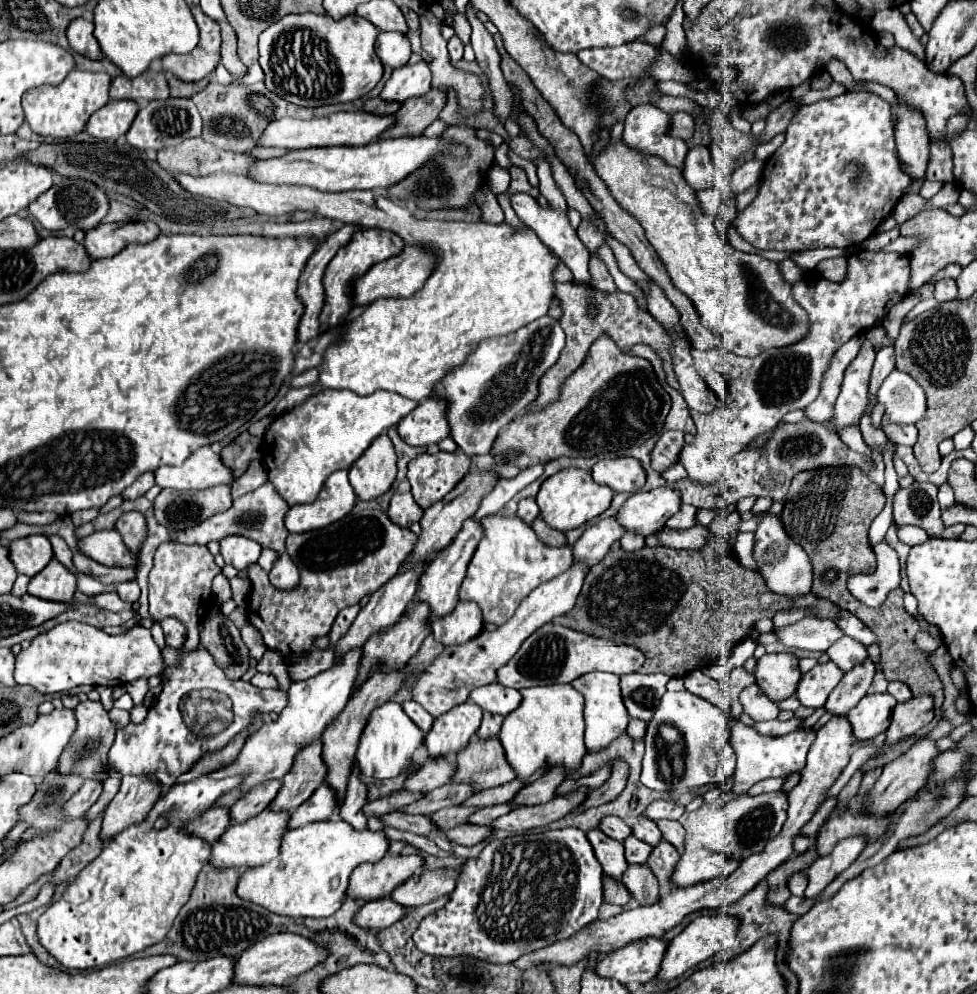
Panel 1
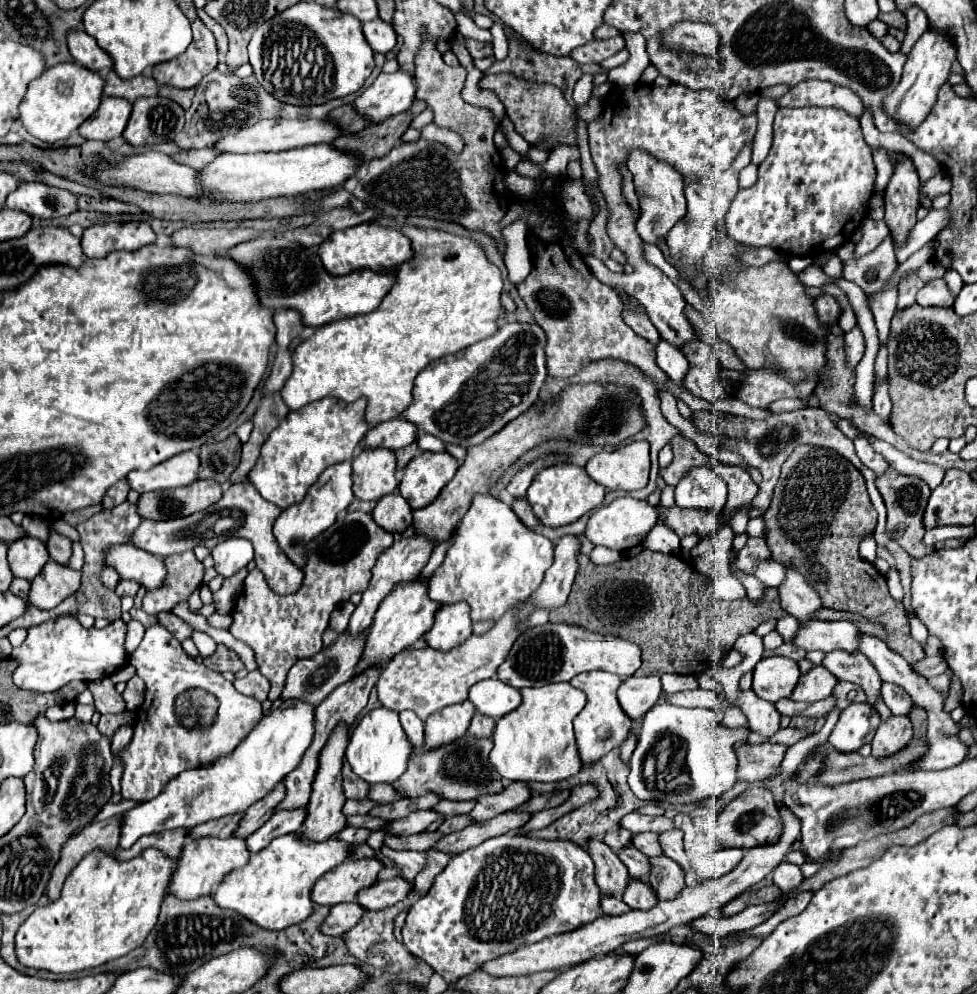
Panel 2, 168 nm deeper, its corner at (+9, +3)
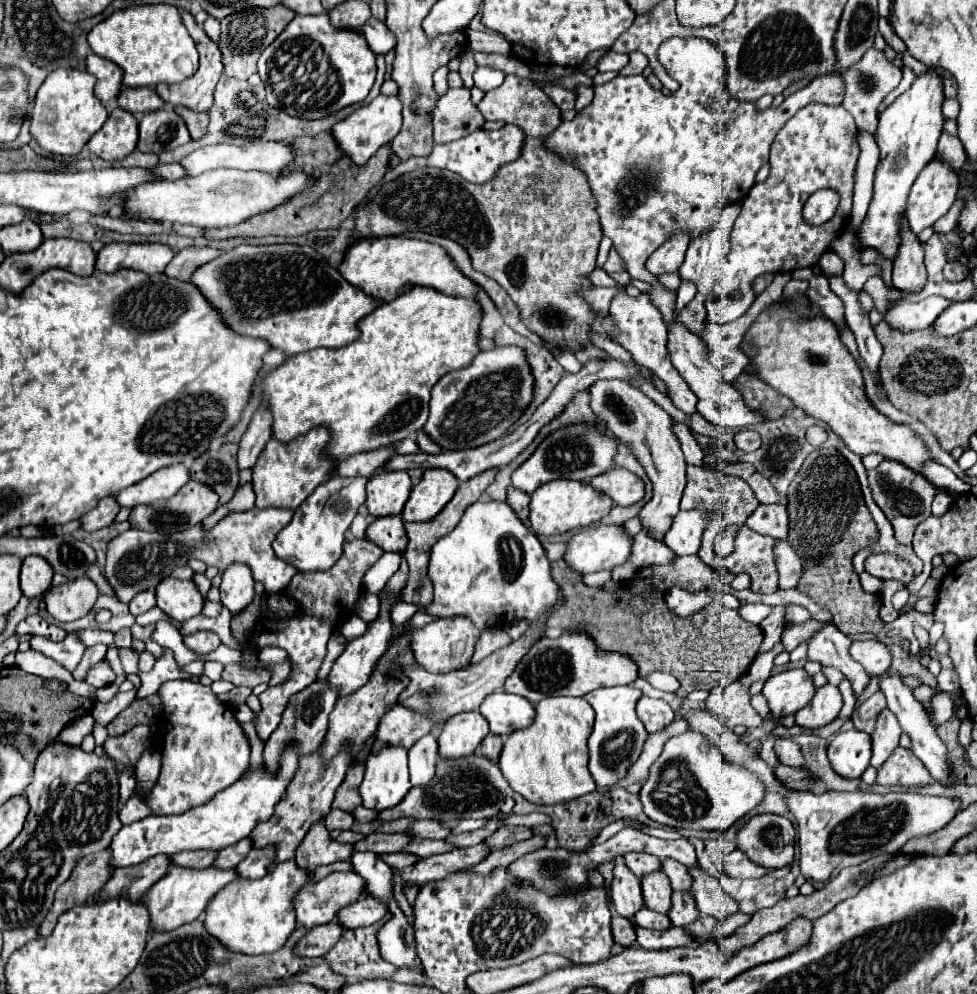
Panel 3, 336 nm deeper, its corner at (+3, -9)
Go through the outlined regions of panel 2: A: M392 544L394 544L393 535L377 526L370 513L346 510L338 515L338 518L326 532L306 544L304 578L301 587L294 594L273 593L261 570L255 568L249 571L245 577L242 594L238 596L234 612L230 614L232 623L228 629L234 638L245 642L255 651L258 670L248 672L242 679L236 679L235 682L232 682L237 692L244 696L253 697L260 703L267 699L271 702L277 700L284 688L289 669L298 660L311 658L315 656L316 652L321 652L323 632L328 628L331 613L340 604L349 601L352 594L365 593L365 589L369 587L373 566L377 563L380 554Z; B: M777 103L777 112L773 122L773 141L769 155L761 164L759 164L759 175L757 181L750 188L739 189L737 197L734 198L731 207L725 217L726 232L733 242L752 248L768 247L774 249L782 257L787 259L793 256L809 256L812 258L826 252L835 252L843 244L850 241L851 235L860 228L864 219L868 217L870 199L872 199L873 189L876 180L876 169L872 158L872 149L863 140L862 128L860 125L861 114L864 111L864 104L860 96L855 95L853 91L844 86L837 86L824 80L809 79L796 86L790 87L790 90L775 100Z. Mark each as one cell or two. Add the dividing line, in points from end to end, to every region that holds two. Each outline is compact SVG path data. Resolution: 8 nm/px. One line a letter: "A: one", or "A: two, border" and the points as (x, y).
A: two, border (258, 670), (268, 681), (268, 698)
B: two, border (778, 108), (804, 105), (839, 107), (858, 120)

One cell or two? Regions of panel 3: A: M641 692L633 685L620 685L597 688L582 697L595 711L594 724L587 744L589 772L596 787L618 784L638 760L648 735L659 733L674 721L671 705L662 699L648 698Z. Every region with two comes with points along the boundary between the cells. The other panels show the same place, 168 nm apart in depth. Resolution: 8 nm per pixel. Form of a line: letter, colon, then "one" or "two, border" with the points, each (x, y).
A: two, border (642, 695), (636, 702), (635, 712), (648, 734)

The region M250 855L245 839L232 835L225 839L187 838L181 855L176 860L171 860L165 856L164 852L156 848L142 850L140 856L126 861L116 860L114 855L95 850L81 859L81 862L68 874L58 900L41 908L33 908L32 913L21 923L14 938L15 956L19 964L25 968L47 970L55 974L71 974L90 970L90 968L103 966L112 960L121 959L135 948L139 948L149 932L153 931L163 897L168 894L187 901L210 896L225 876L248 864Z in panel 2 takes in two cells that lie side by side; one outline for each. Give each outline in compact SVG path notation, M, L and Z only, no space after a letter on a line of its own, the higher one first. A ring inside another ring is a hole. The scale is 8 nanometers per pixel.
M229 836L220 839L204 837L201 839L185 839L177 865L167 888L167 894L183 901L196 900L199 897L210 896L218 888L225 876L234 870L241 869L248 864L250 851L247 849L245 839Z
M156 848L142 850L140 856L126 861L116 860L114 855L99 850L87 854L68 874L58 900L41 908L33 908L19 926L14 938L19 964L34 970L71 974L103 966L139 948L157 923L161 903L167 895L176 865L176 860L171 860Z

